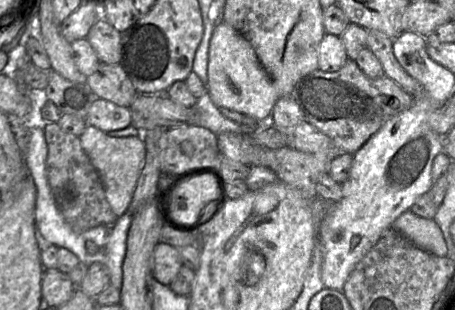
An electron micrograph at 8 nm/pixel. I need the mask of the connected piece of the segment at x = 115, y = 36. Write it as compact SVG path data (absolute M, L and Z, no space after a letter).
M102 16L92 25L86 39L101 63L120 63L121 33Z

